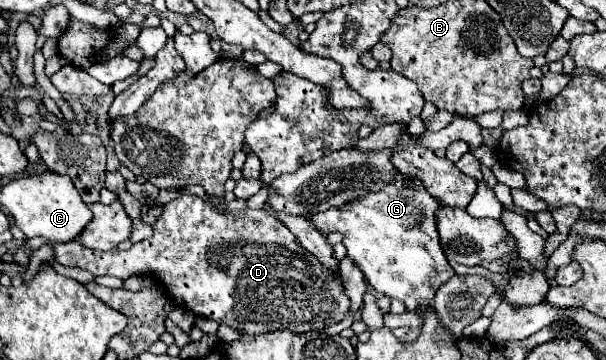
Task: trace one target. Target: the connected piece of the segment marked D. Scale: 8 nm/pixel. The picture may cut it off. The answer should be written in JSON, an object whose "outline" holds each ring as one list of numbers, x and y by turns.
{"outline":[[180,195,172,203,164,205,162,215,156,219,152,227,154,235,150,239,134,243,128,251,110,249,104,253,86,249,78,245,78,241,62,245,56,243,56,261,62,265,86,269,94,275,112,275,122,281,132,275,150,275,166,289,166,295,176,305,186,307,194,315,218,321,220,325,230,325,232,329,246,335,270,331,316,331,320,327,326,327,328,323,340,321,348,311,350,299,344,293,344,285,338,273,328,269,308,249,304,249,300,241,292,237,290,229,282,225,276,217,268,215,264,209,246,209,242,217,234,217,214,207,206,207,204,201,196,195]]}

